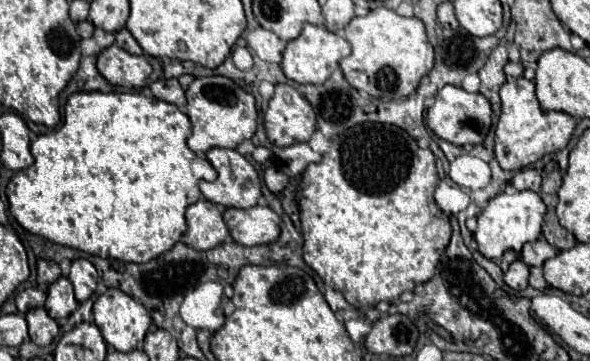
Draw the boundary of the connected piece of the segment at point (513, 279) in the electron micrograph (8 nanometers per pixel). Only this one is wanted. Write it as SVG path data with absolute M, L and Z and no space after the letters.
M516 260L516 262L510 264L508 272L504 274L504 282L506 282L512 290L522 292L522 290L528 288L528 270L530 270L530 268L528 268L522 260Z

